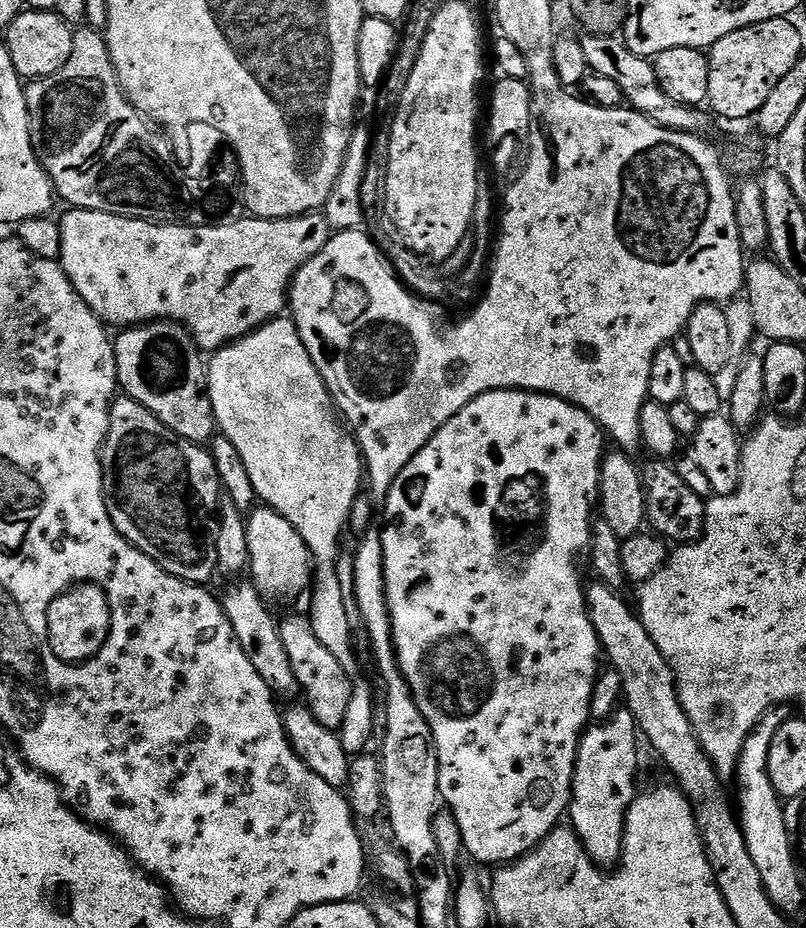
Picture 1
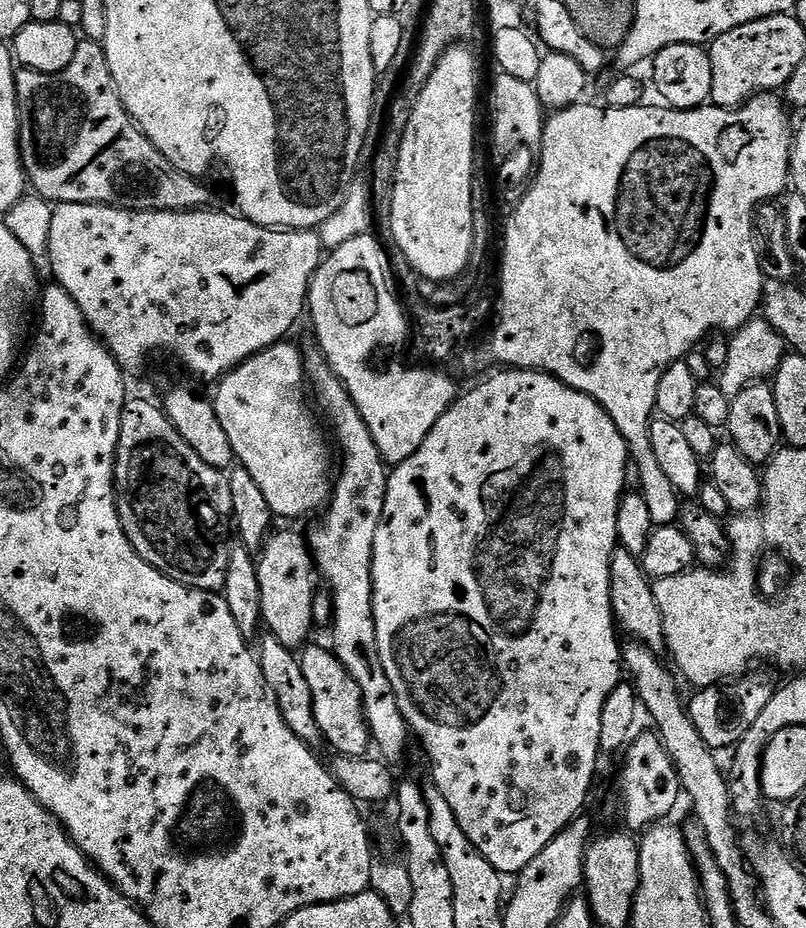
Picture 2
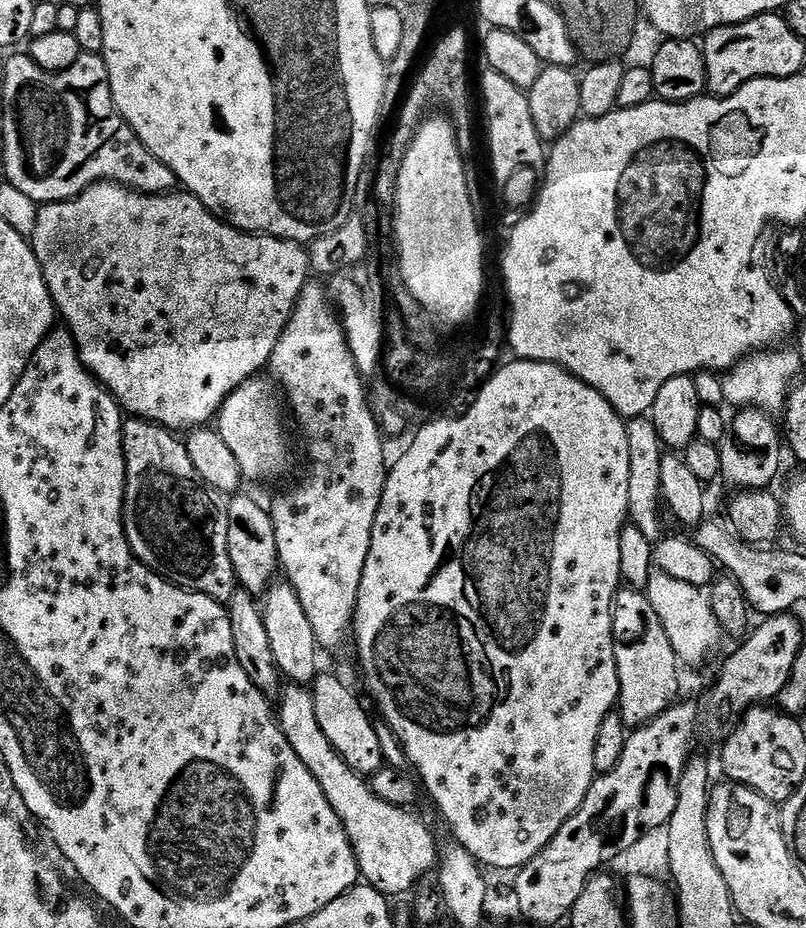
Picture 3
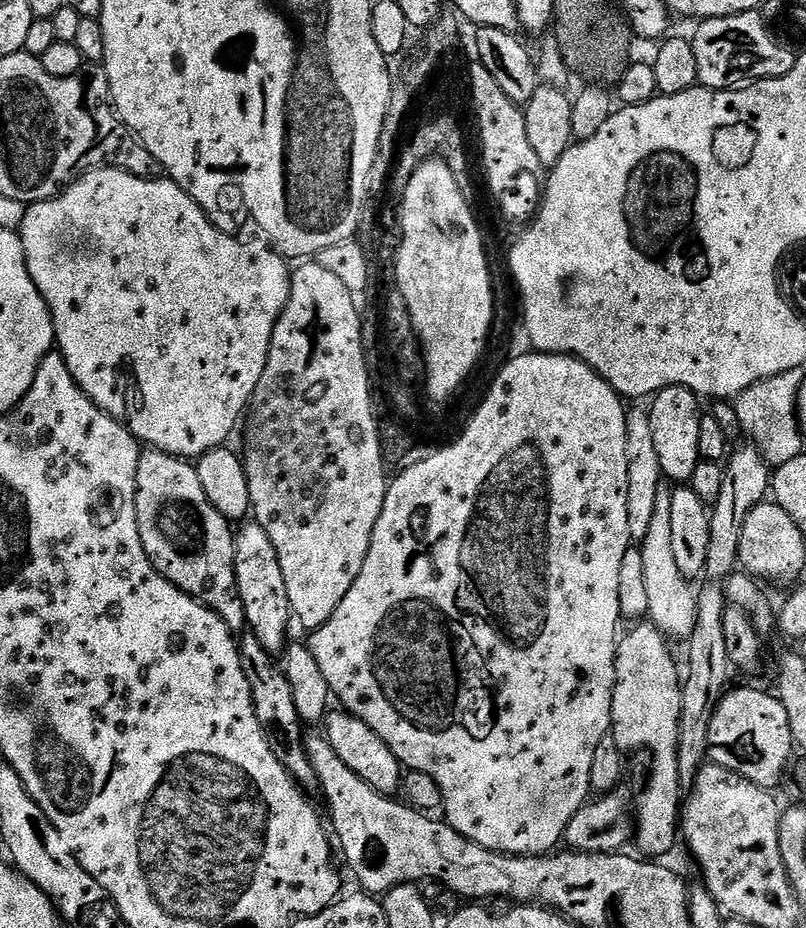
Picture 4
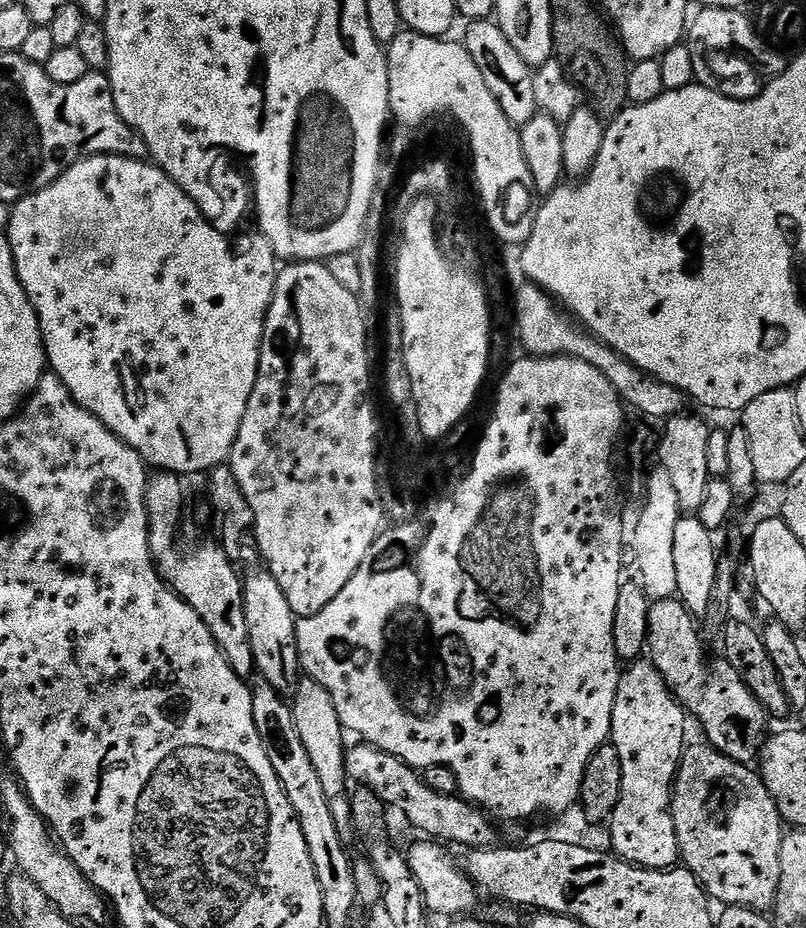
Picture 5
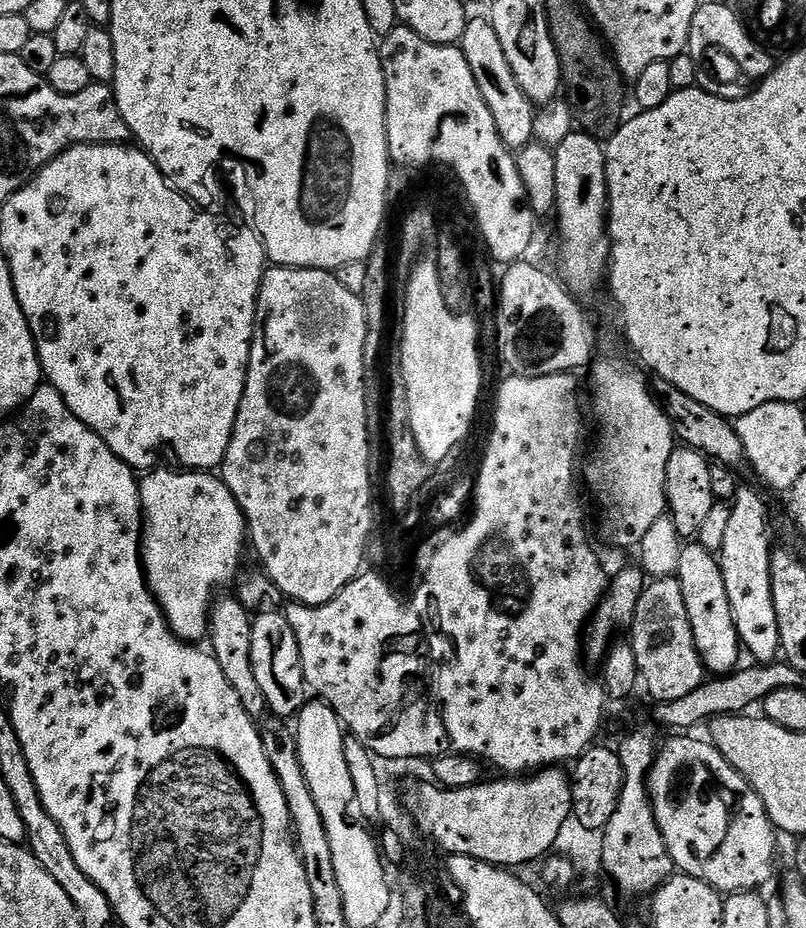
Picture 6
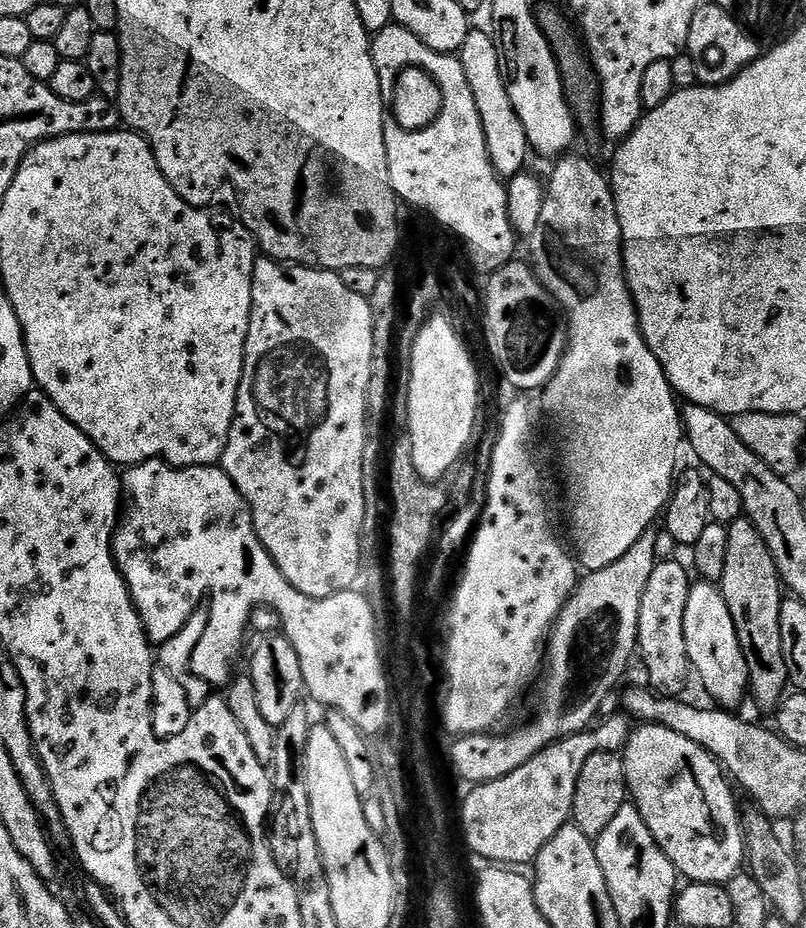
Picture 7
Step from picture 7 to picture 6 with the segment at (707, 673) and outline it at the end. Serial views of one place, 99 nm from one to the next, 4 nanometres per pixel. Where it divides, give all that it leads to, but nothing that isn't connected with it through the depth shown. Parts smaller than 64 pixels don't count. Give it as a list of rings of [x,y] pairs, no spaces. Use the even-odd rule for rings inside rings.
[[[699,542],[687,543],[680,552],[676,577],[682,586],[693,638],[705,669],[714,676],[734,672],[739,665],[737,662],[742,648],[717,557],[706,551]]]

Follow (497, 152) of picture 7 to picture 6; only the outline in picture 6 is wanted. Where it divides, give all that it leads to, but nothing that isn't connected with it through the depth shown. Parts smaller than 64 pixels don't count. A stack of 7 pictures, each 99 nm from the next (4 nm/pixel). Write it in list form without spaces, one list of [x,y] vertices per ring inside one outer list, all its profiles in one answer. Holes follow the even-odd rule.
[[[488,18],[476,20],[469,19],[464,37],[458,45],[464,51],[466,62],[470,62],[470,71],[474,74],[474,82],[478,82],[478,90],[482,90],[482,98],[486,100],[486,106],[490,106],[490,114],[494,114],[494,126],[498,128],[498,134],[506,147],[519,150],[533,143],[535,130],[534,104],[528,100],[518,79],[507,62],[506,53],[495,34],[495,28]]]

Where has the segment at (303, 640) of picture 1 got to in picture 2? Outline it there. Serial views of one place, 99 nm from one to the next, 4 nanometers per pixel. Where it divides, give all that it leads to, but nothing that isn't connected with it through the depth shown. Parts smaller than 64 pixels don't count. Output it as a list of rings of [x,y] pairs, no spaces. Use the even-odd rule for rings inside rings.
[[[307,645],[299,653],[298,659],[302,678],[306,678],[306,686],[310,686],[314,718],[321,737],[326,744],[328,740],[330,747],[337,748],[335,751],[341,756],[364,756],[367,748],[370,748],[370,737],[368,724],[364,721],[362,690],[358,690],[354,678],[346,674],[346,668],[327,647]]]

